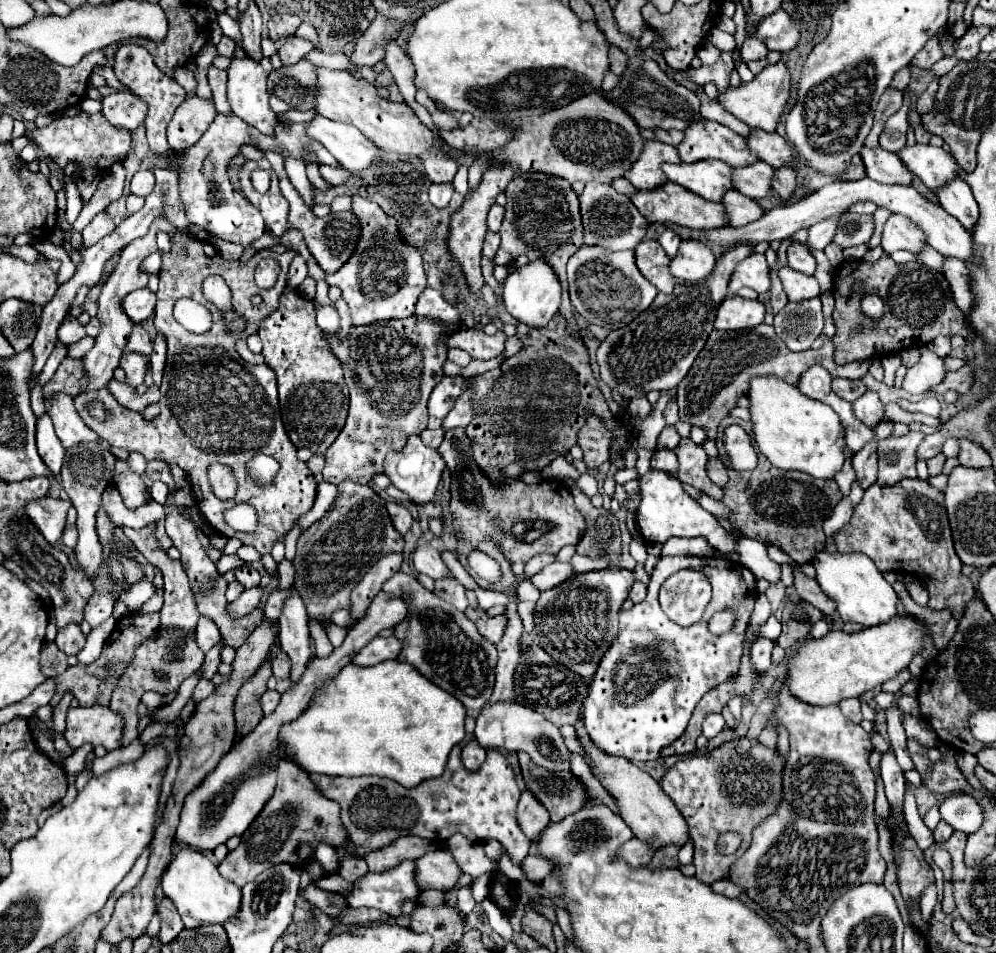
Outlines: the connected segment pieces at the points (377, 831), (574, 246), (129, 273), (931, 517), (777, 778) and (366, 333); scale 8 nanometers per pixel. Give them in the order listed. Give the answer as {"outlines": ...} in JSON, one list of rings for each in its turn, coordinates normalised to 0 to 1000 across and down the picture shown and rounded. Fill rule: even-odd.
{"outlines":[[[[457,783],[451,791],[449,806],[443,816],[433,816],[423,821],[417,827],[407,827],[397,818],[385,814],[324,814],[310,812],[312,821],[318,829],[330,837],[340,842],[342,846],[342,863],[348,871],[350,884],[354,888],[338,888],[338,911],[346,896],[356,900],[366,900],[366,896],[387,890],[395,886],[403,877],[421,877],[437,884],[447,884],[453,875],[463,873],[469,875],[471,881],[501,881],[513,902],[521,907],[529,894],[533,881],[521,871],[517,850],[521,842],[521,827],[517,821],[517,812],[509,802],[507,793],[501,789],[489,789],[485,804],[479,810],[467,808],[463,802],[463,783]]],[[[529,183],[529,187],[515,187],[507,199],[509,204],[509,222],[507,231],[501,239],[503,246],[503,258],[497,267],[497,277],[511,279],[517,269],[527,264],[531,273],[539,273],[541,269],[549,275],[553,275],[555,283],[559,283],[559,290],[565,300],[565,317],[561,327],[567,329],[571,346],[581,348],[573,317],[569,308],[569,290],[567,290],[567,277],[569,273],[583,260],[585,256],[585,237],[581,233],[581,210],[579,204],[573,199],[571,191],[565,191],[565,187],[549,187],[547,183]]],[[[160,227],[156,229],[156,233],[152,235],[150,243],[138,252],[134,252],[132,256],[128,256],[121,267],[119,267],[119,275],[117,275],[117,281],[115,285],[109,290],[109,294],[105,296],[103,304],[101,304],[101,311],[99,311],[99,327],[97,327],[97,334],[101,338],[101,348],[99,353],[95,355],[95,363],[93,367],[85,374],[83,378],[83,390],[87,392],[89,401],[87,401],[87,407],[83,411],[91,411],[91,409],[99,409],[103,407],[111,397],[113,397],[113,388],[119,384],[119,376],[123,371],[123,365],[130,357],[130,350],[136,342],[136,338],[132,334],[128,334],[128,329],[123,327],[123,313],[134,306],[134,304],[140,304],[140,302],[146,302],[148,300],[148,294],[150,294],[150,288],[142,281],[142,275],[144,271],[148,271],[152,264],[158,262],[158,256],[156,256],[156,248],[158,243],[166,243],[166,246],[174,246],[178,243],[178,239],[166,229],[166,227]]],[[[909,502],[907,506],[901,506],[899,510],[870,512],[866,518],[866,525],[858,531],[858,537],[856,537],[856,544],[852,546],[852,550],[848,550],[838,560],[838,569],[840,569],[842,579],[846,579],[846,581],[864,579],[864,581],[872,583],[879,590],[883,600],[903,598],[907,602],[919,602],[935,621],[931,636],[935,640],[953,638],[961,651],[967,644],[967,636],[981,625],[975,609],[965,602],[965,588],[957,577],[957,565],[955,565],[955,554],[953,554],[951,535],[949,535],[949,520],[945,514],[937,512],[931,504]]],[[[740,774],[706,793],[682,797],[670,808],[664,818],[664,827],[678,842],[692,865],[692,879],[698,886],[698,919],[704,925],[716,928],[732,921],[736,905],[754,886],[756,869],[760,869],[770,856],[778,854],[786,831],[786,804],[788,793],[784,793],[778,785],[768,785],[752,774]],[[732,871],[746,877],[746,888],[736,898],[726,898],[718,892],[718,884],[722,875]]],[[[413,332],[413,334],[407,334],[407,336],[377,338],[377,340],[370,340],[370,342],[356,342],[356,344],[352,344],[352,348],[350,348],[344,357],[338,357],[338,348],[324,348],[324,350],[326,350],[328,359],[330,359],[332,369],[340,376],[342,386],[344,386],[344,397],[346,397],[350,409],[352,409],[350,439],[348,439],[346,449],[342,451],[342,455],[340,455],[338,462],[330,468],[330,472],[328,472],[328,476],[326,476],[328,487],[326,487],[326,491],[324,491],[324,502],[326,502],[328,506],[332,506],[332,508],[340,508],[340,506],[344,506],[344,504],[348,504],[348,502],[352,502],[354,506],[360,506],[360,508],[368,508],[368,506],[372,506],[374,499],[385,497],[385,483],[387,483],[387,478],[389,478],[391,474],[395,474],[395,472],[403,472],[413,455],[425,453],[425,451],[429,449],[429,420],[431,420],[433,409],[435,409],[437,403],[441,401],[441,397],[445,397],[445,386],[443,386],[443,384],[445,384],[445,380],[449,378],[449,365],[445,363],[445,355],[449,355],[451,350],[449,350],[449,344],[447,344],[447,342],[443,342],[443,340],[435,338],[435,336],[419,334],[419,332]]]]}

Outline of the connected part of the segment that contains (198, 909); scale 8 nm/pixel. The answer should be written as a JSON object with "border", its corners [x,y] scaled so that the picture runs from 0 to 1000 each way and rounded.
{"border":[[[184,890],[176,898],[176,902],[170,907],[168,915],[164,917],[164,936],[168,942],[174,944],[180,959],[194,961],[204,970],[226,970],[230,965],[238,963],[240,951],[242,951],[242,932],[234,925],[226,923],[218,909],[200,892]]]}

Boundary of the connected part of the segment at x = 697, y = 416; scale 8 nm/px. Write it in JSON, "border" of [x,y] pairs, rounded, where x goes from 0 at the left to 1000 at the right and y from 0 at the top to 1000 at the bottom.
{"border":[[[762,340],[758,346],[738,346],[738,348],[722,348],[716,346],[708,365],[702,369],[700,378],[696,380],[694,388],[690,390],[688,399],[680,405],[680,424],[682,424],[682,439],[694,447],[702,447],[708,451],[710,460],[720,460],[720,449],[726,439],[740,426],[744,416],[750,416],[752,401],[758,395],[780,395],[788,401],[800,405],[804,392],[814,386],[816,382],[824,382],[836,397],[854,397],[862,399],[872,390],[872,384],[883,374],[874,374],[870,378],[858,378],[848,384],[840,384],[836,380],[836,365],[834,357],[824,350],[822,355],[828,359],[826,365],[821,367],[808,367],[808,369],[794,369],[782,353],[778,350],[776,342]]]}

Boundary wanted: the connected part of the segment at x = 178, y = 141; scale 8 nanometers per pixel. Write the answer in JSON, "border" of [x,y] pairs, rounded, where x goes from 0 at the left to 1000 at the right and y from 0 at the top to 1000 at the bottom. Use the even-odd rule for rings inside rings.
{"border":[[[186,103],[184,111],[176,118],[174,126],[168,134],[168,151],[174,159],[184,159],[192,153],[196,153],[202,145],[202,141],[208,136],[208,132],[216,124],[216,109],[196,103]]]}

